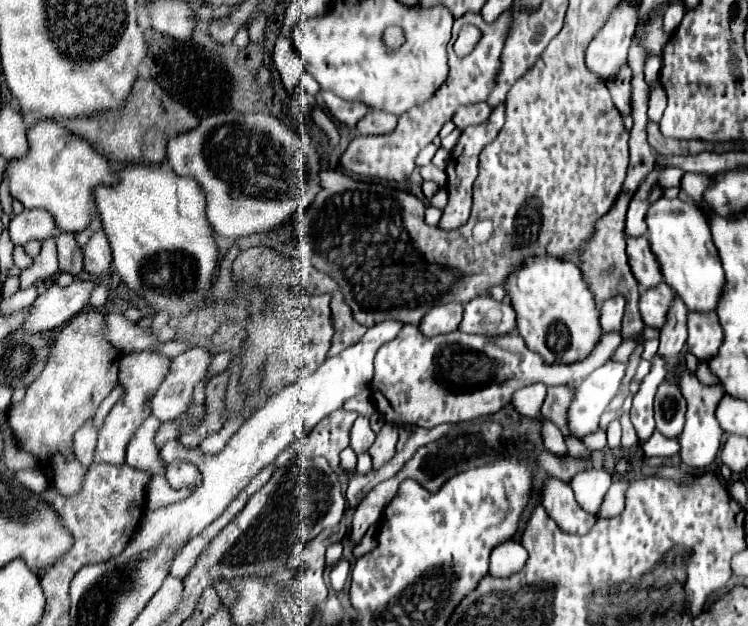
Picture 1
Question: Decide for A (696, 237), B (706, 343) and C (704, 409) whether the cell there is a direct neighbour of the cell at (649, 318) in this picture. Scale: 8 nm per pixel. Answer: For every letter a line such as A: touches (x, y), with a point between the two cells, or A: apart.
A: touches (670, 286)
B: apart
C: apart

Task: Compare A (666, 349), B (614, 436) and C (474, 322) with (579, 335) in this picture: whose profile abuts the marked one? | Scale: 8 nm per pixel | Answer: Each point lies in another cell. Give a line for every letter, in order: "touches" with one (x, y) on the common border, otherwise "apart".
A: apart
B: apart
C: touches (514, 312)

